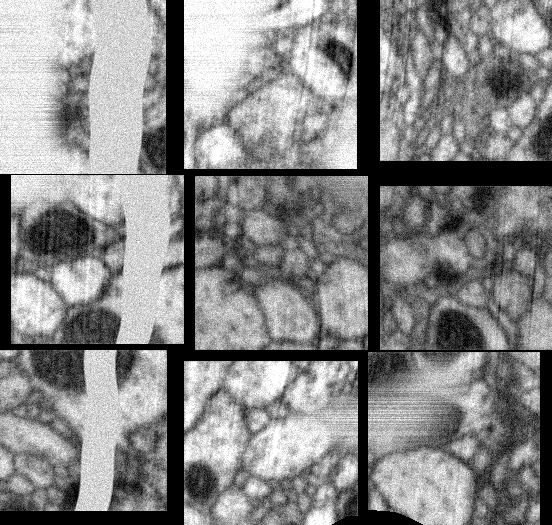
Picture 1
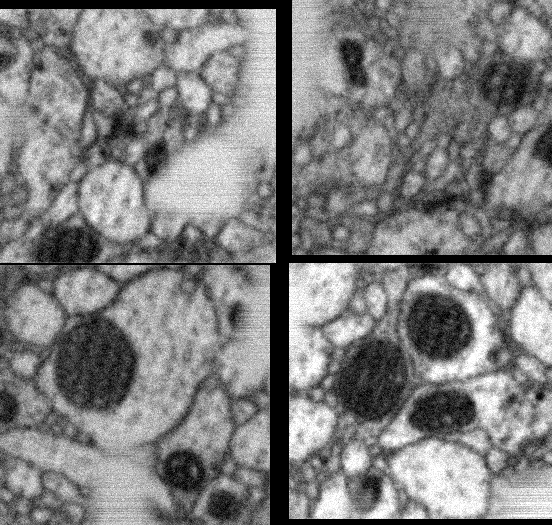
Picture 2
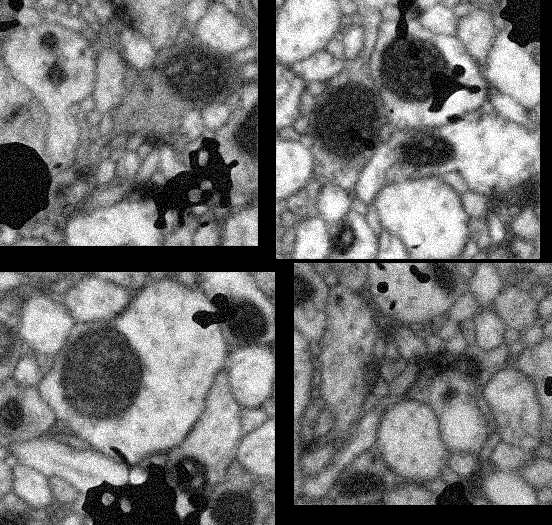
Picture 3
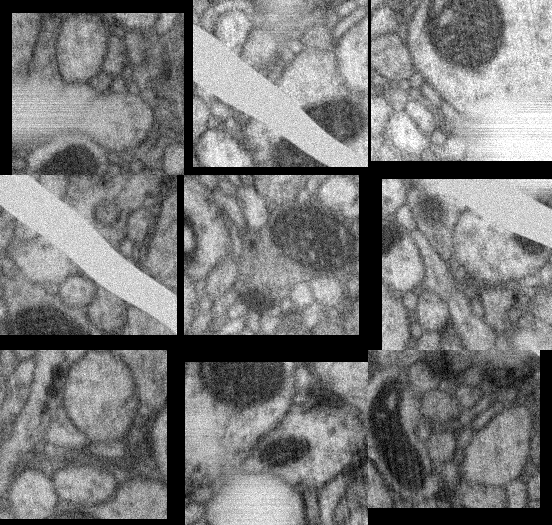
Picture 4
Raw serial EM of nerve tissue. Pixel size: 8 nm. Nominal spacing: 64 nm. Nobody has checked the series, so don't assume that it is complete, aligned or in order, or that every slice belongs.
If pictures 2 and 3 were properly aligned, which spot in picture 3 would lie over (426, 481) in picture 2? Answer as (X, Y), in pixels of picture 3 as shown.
(400, 221)

